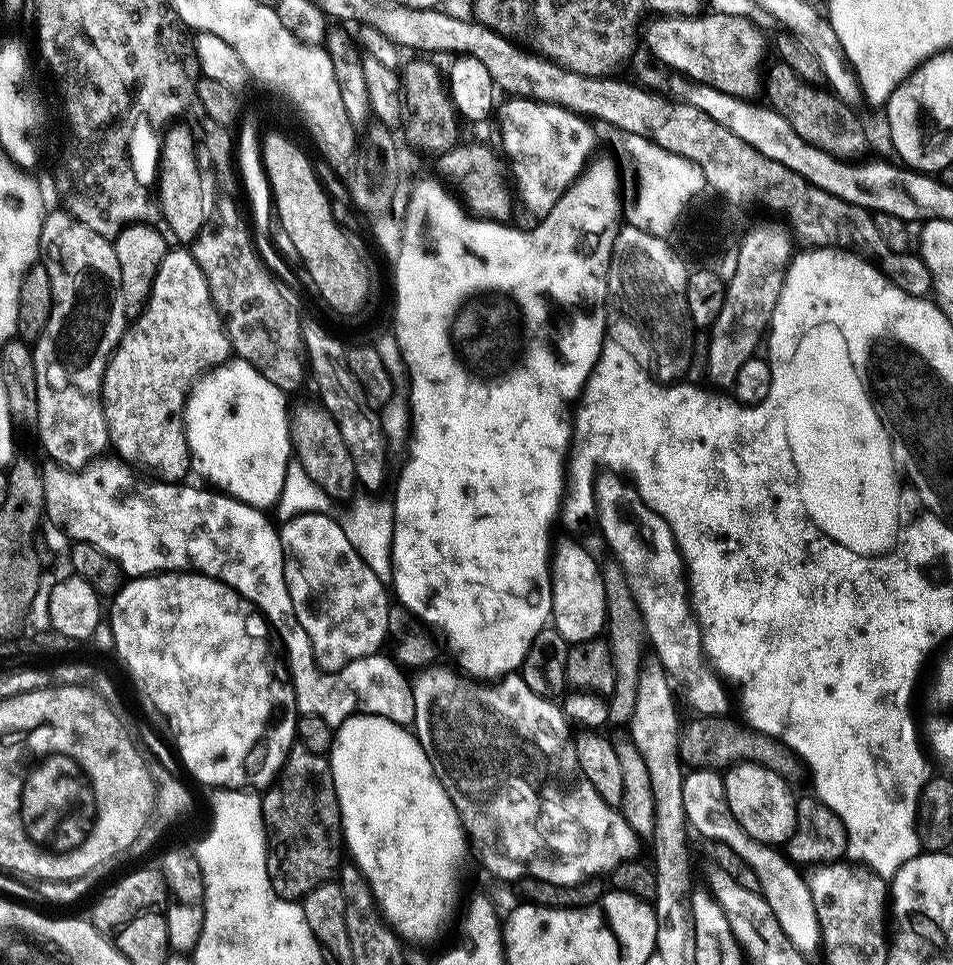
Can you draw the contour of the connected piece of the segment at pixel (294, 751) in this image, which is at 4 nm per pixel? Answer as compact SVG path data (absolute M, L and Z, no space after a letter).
M299 742L293 744L280 775L268 785L260 805L268 834L267 870L272 888L283 899L303 901L315 888L329 883L342 863L331 836L338 809L328 756L311 753Z

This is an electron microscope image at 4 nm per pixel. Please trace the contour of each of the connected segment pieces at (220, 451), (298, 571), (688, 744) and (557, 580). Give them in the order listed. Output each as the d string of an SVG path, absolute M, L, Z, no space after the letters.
M239 358L203 373L184 401L191 471L197 472L205 485L251 508L275 509L286 466L294 456L288 400L281 388Z
M302 512L300 515L283 521L279 525L280 541L282 542L282 550L284 551L284 577L286 578L286 590L290 590L290 602L294 606L294 614L298 618L298 622L302 626L302 630L306 630L306 638L310 638L310 646L312 653L316 659L316 665L323 672L340 672L350 662L354 662L358 658L366 658L367 656L375 656L381 651L380 648L385 647L386 641L390 636L390 627L388 628L388 596L390 600L390 592L386 585L378 578L378 574L374 574L366 566L366 562L362 562L362 558L354 550L354 546L350 546L350 538L342 524L338 524L332 514L328 512Z
M696 718L693 724L685 723L680 734L679 759L681 765L692 770L711 768L713 770L727 770L734 764L747 762L760 764L763 768L778 773L779 776L792 778L798 769L798 762L794 756L779 741L771 736L763 736L747 727L738 728L726 720L718 718Z
M576 542L572 547L557 543L553 547L550 561L552 578L552 619L556 632L570 646L582 646L595 641L605 629L606 602L599 563L590 556L591 551L584 545L577 551Z

